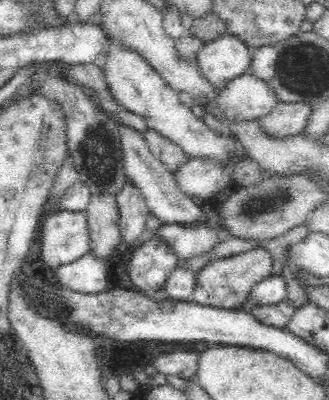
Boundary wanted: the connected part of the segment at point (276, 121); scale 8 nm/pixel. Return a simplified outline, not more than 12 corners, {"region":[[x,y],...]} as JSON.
{"region":[[278,102],[257,124],[270,137],[302,133],[312,111]]}

